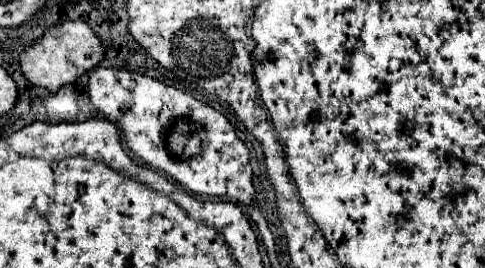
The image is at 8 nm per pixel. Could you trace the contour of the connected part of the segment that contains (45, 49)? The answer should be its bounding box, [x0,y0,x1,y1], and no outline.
[19,21,105,93]

